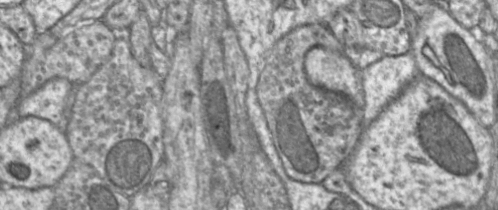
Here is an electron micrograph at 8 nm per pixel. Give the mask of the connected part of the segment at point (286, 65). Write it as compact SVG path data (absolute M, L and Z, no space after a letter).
M323 24L299 26L276 42L270 51L256 86L257 97L265 114L276 151L289 177L303 183L318 183L342 166L352 153L362 133L363 110L356 108L343 95L313 86L304 70L306 53L313 47L323 47L344 53L352 60L356 48L343 48L331 31Z

